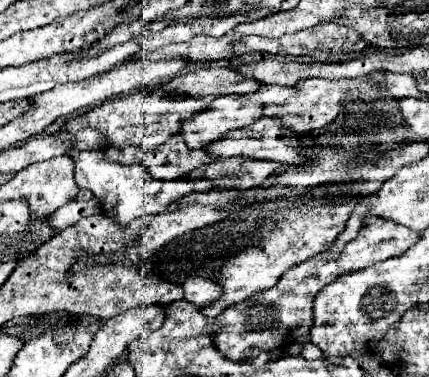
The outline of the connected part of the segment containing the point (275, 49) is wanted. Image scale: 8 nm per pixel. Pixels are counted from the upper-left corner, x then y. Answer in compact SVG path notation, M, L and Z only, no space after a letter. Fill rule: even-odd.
M324 22L324 24L318 24L314 28L296 32L296 34L280 36L276 40L272 40L272 38L268 40L268 38L260 38L260 36L246 36L240 42L234 44L234 50L236 50L236 54L242 54L246 50L260 50L260 52L268 52L268 54L274 54L274 56L276 54L280 54L280 56L310 56L316 62L342 62L344 54L348 58L354 58L354 54L364 52L366 46L368 44L348 26L340 26L336 22Z

